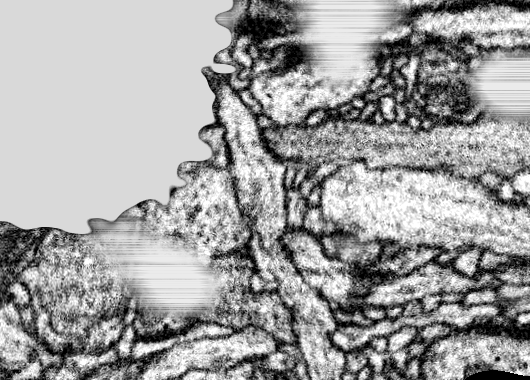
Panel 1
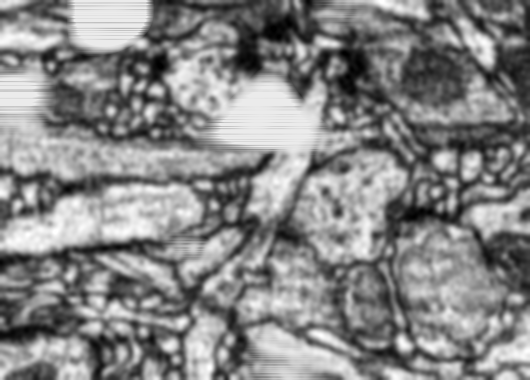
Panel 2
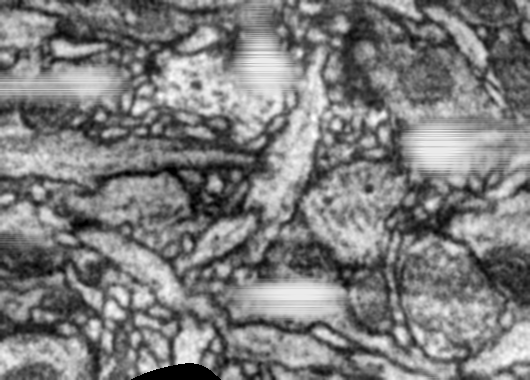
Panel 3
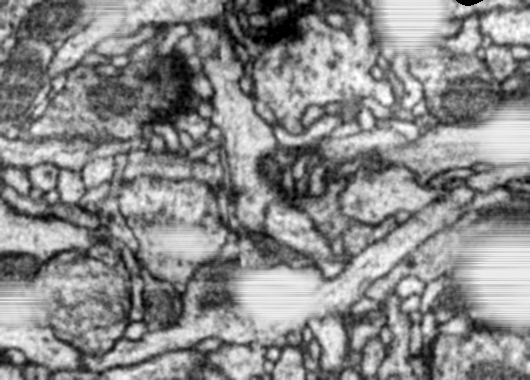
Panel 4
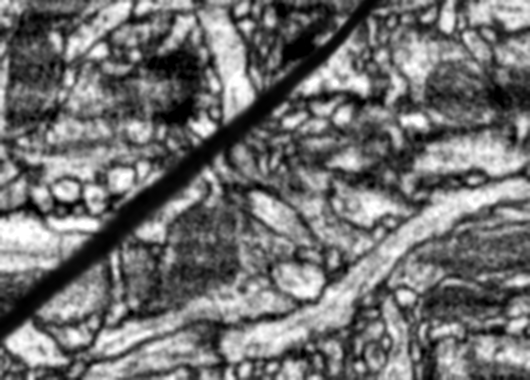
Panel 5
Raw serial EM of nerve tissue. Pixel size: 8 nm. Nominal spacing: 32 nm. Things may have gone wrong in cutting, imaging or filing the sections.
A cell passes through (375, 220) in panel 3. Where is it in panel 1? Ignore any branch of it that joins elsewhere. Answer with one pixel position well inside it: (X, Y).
(191, 216)

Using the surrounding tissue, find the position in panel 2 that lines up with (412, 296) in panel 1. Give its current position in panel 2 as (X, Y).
(115, 292)

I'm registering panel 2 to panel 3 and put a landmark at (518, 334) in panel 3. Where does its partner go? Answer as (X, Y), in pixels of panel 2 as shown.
(520, 334)

